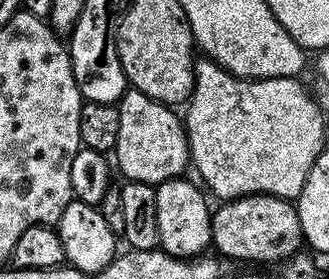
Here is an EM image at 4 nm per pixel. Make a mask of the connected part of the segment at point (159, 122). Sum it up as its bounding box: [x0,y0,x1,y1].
[115,89,191,187]

